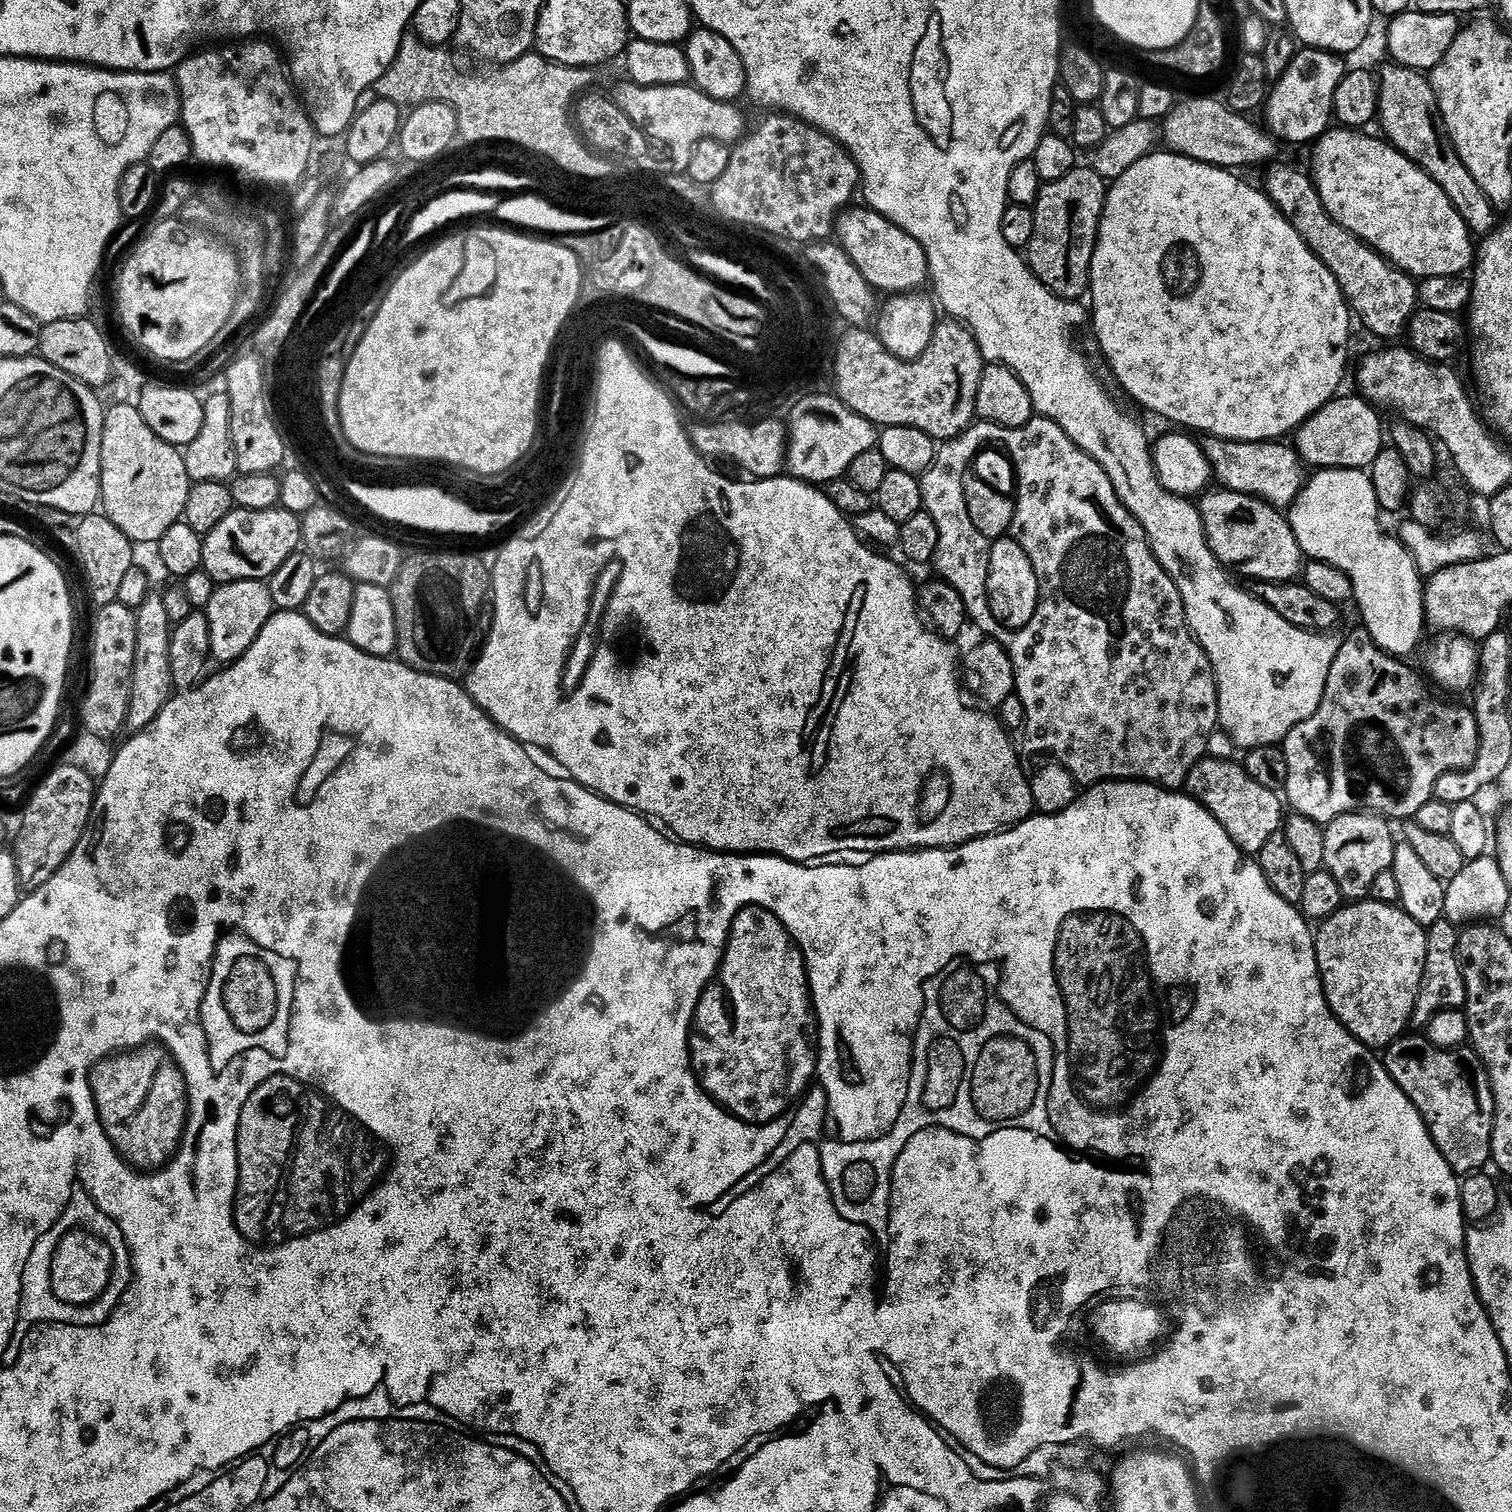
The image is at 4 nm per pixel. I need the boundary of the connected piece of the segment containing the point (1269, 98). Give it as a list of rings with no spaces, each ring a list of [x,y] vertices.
[[[1304,46],[1295,53],[1292,61],[1288,64],[1287,70],[1283,72],[1279,80],[1271,85],[1270,91],[1266,96],[1266,103],[1262,108],[1265,120],[1263,123],[1266,125],[1267,131],[1277,141],[1283,142],[1285,140],[1288,144],[1309,143],[1308,145],[1311,145],[1333,127],[1332,107],[1334,106],[1334,90],[1338,90],[1338,82],[1342,82],[1346,71],[1346,65],[1340,60],[1343,59],[1339,55],[1324,52],[1321,48]]]

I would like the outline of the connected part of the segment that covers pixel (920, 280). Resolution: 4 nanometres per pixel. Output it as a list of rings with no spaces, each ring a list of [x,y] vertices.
[[[849,207],[836,217],[834,236],[866,282],[880,294],[912,294],[923,289],[920,287],[925,287],[929,279],[928,259],[919,242],[871,208],[856,207]]]

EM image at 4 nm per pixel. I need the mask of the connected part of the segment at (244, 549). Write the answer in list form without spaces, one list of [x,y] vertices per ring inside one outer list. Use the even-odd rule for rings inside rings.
[[[281,506],[264,511],[246,511],[234,508],[203,539],[201,569],[210,574],[219,586],[230,581],[267,581],[286,558],[295,555],[301,547],[301,519]]]

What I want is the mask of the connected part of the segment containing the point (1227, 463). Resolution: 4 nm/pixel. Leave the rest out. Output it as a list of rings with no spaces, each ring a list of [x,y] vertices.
[[[1209,436],[1203,441],[1202,447],[1212,467],[1215,483],[1221,489],[1255,496],[1257,500],[1265,500],[1273,508],[1287,510],[1304,489],[1306,465],[1295,452],[1293,445],[1284,443],[1288,442],[1238,442]]]

